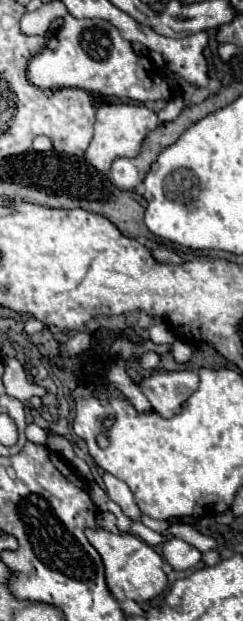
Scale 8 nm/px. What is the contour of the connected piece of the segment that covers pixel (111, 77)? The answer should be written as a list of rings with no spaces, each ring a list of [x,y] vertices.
[[[65,16],[65,24],[45,48],[29,62],[29,80],[39,88],[83,88],[103,96],[129,98],[137,102],[167,100],[169,86],[146,56],[133,52],[131,44],[121,38],[117,28],[105,20],[77,20]]]

